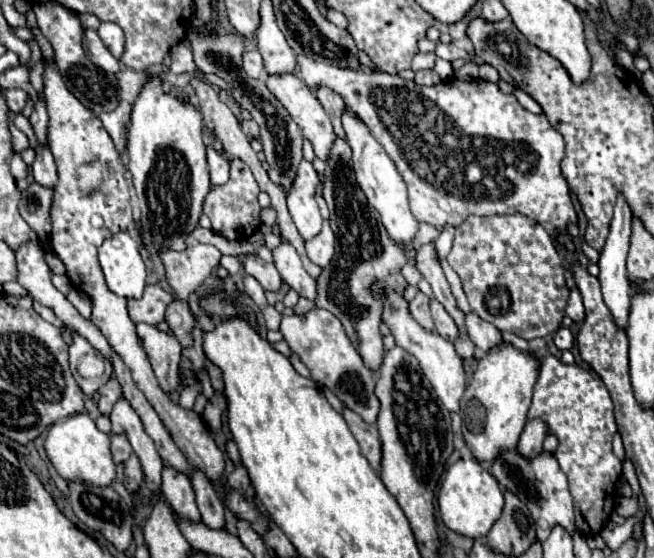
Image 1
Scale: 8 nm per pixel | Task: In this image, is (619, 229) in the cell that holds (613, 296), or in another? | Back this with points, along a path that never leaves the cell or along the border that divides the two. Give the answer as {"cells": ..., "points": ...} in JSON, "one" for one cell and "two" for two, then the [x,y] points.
{"cells":"one","points":[[611,262]]}

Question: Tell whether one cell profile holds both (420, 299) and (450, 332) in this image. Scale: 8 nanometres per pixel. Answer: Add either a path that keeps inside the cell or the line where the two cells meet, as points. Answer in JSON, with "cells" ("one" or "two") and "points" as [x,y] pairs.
{"cells":"two","points":[[431,298],[430,309],[437,329],[437,334]]}

